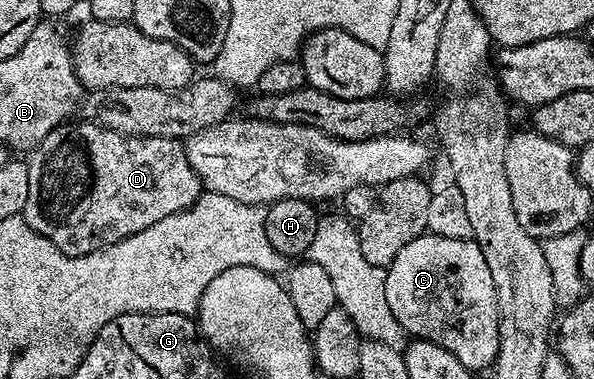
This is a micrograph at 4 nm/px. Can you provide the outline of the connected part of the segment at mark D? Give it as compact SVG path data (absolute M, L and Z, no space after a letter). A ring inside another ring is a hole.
M63 123L57 129L52 130L29 154L28 203L24 203L24 211L21 214L26 218L28 227L32 227L32 231L48 238L61 253L66 253L69 257L79 257L85 253L96 253L98 250L106 248L107 245L115 245L117 241L123 241L125 237L131 237L133 233L144 231L144 227L152 227L152 223L160 223L160 219L168 219L168 215L176 215L180 211L192 207L192 203L196 203L199 193L203 192L202 183L199 181L196 171L192 171L192 165L188 163L186 147L181 140L173 141L163 137L125 137L99 125L70 124Z

